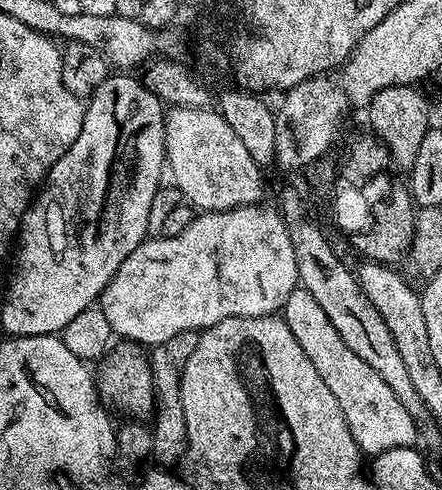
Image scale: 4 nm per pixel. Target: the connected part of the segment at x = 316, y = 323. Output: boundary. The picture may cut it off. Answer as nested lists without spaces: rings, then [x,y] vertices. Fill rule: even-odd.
[[[301,285],[295,287],[288,297],[288,301],[282,307],[281,318],[286,320],[288,329],[292,329],[292,337],[304,349],[308,361],[320,373],[324,385],[336,397],[340,409],[344,409],[344,421],[348,421],[348,429],[356,441],[356,445],[367,456],[373,457],[390,447],[413,447],[415,446],[418,431],[414,427],[414,419],[396,401],[396,393],[384,382],[384,377],[367,365],[361,357],[356,357],[348,344],[340,337],[332,321],[328,319],[319,302],[312,297]]]

